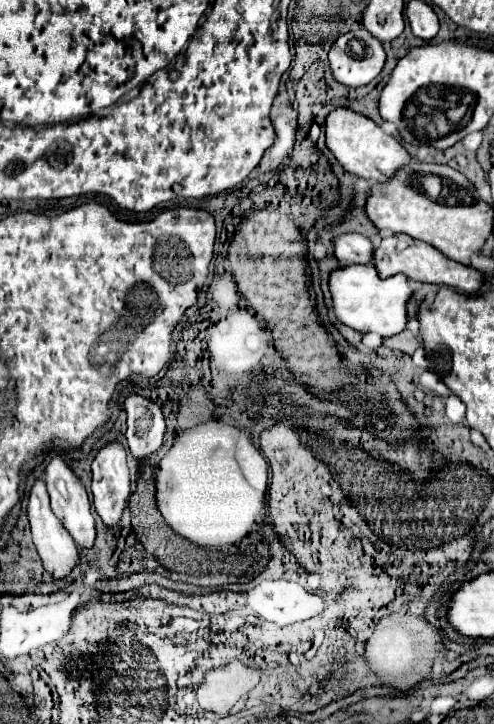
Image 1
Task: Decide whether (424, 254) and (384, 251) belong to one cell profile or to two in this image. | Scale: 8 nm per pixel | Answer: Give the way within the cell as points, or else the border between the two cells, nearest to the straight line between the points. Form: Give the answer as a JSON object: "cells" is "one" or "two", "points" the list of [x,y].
{"cells":"one","points":[[389,252]]}

